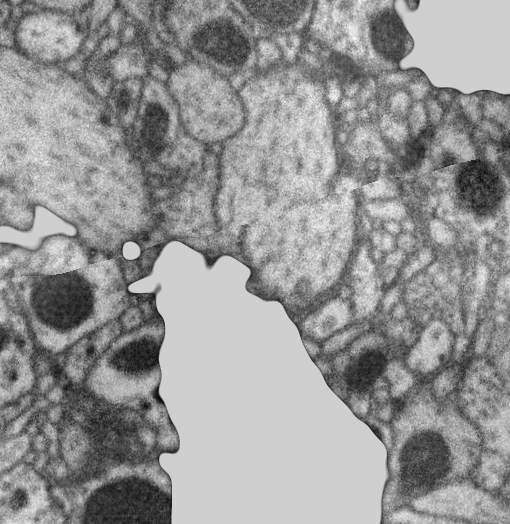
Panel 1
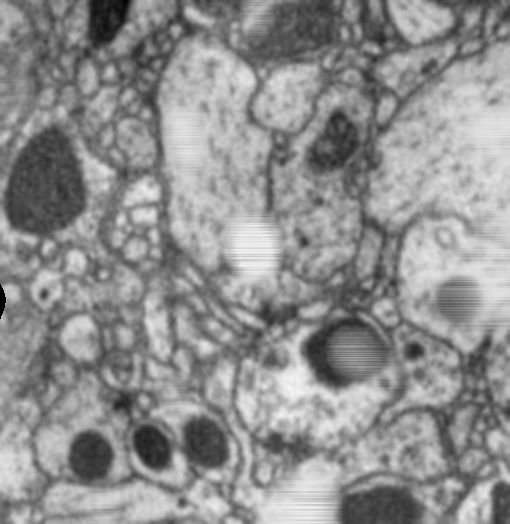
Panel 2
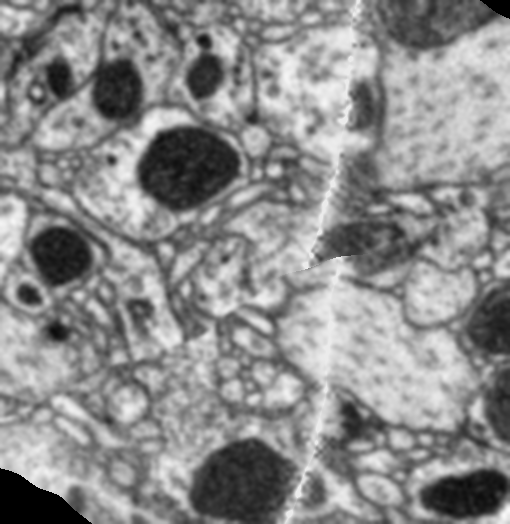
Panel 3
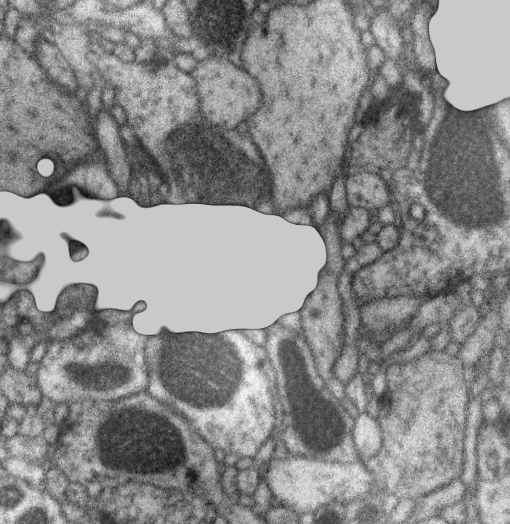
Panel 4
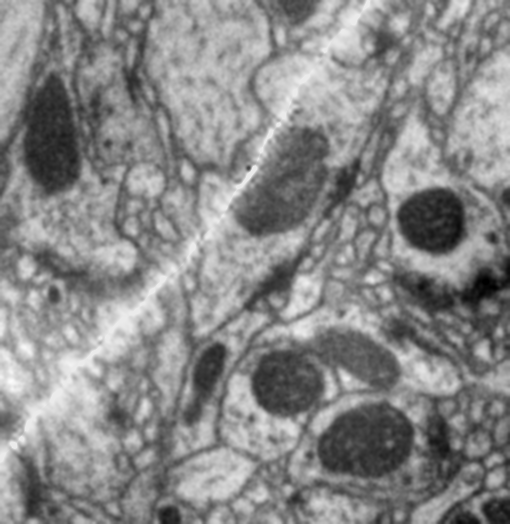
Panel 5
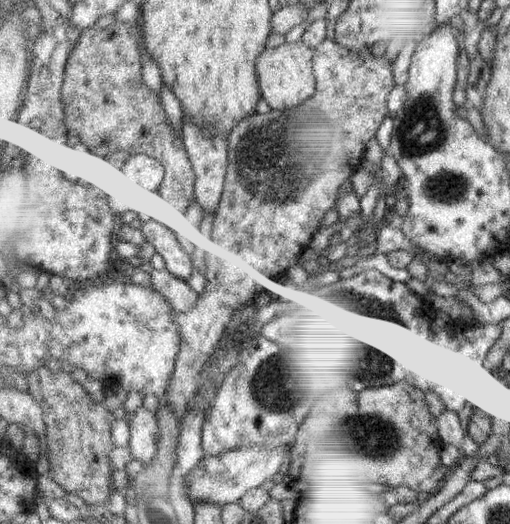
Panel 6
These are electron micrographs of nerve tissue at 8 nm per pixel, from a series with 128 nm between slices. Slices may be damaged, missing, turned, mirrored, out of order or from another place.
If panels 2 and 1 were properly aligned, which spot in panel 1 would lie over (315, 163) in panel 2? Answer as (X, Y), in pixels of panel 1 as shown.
(181, 166)

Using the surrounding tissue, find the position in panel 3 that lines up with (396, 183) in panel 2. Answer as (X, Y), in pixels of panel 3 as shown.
(373, 169)

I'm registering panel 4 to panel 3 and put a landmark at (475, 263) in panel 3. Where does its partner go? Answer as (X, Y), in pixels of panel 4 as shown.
(179, 74)

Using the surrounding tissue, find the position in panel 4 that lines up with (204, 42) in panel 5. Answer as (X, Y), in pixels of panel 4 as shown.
(311, 49)

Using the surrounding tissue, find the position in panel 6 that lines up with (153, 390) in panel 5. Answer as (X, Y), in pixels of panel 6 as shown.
(154, 392)

